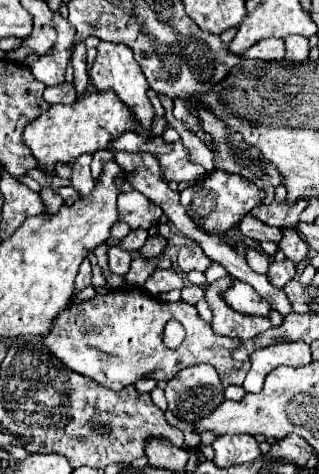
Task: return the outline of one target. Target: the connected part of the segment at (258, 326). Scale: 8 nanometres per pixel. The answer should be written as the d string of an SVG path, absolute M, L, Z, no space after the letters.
M230 274L218 282L214 282L212 286L206 288L206 300L210 304L210 308L214 310L214 320L212 320L212 328L216 330L216 334L222 336L230 336L230 338L240 338L240 340L248 340L254 338L256 334L262 334L264 330L268 330L270 318L262 318L262 316L246 316L240 314L232 308L226 306L226 300L222 298L222 294L230 288L230 284L236 278L232 278Z

